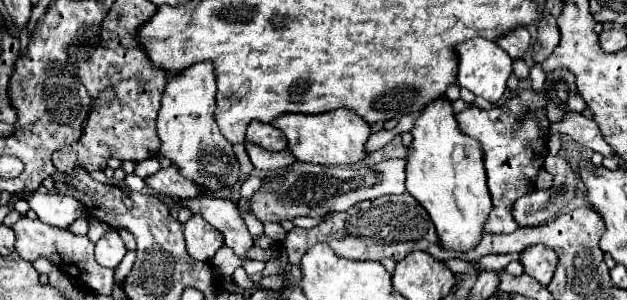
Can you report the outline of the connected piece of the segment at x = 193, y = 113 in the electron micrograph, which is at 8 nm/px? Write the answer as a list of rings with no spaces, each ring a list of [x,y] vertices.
[[[211,62],[193,64],[181,74],[171,74],[161,98],[157,116],[157,134],[161,138],[161,156],[169,158],[185,178],[201,184],[201,158],[235,158],[231,144],[219,132],[213,120],[215,108],[215,66]]]

